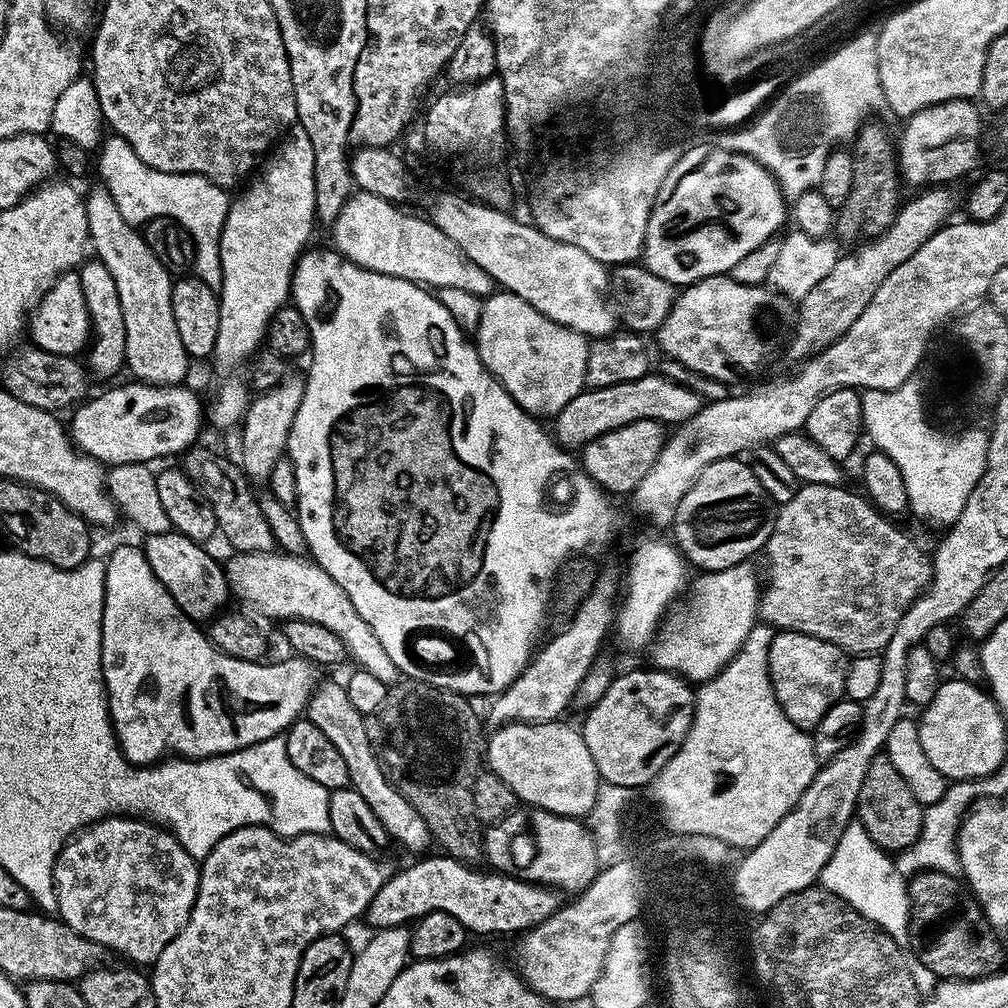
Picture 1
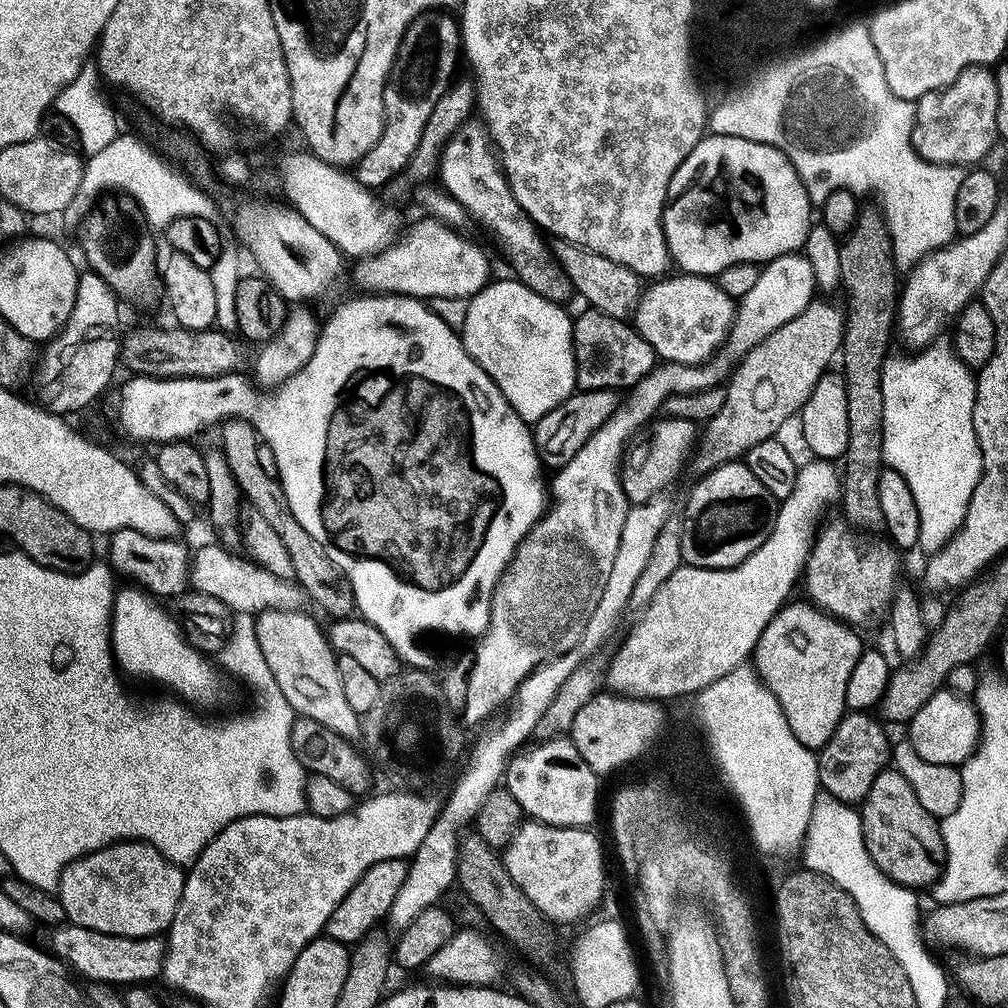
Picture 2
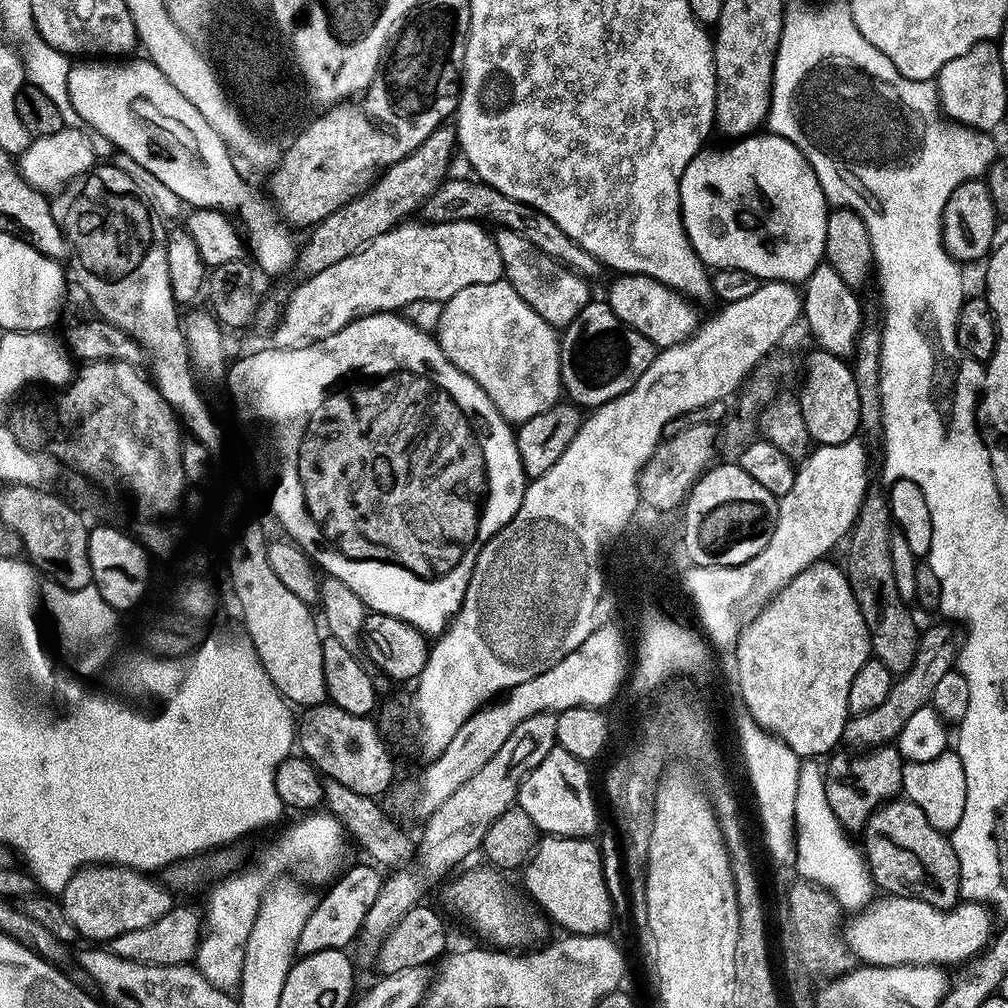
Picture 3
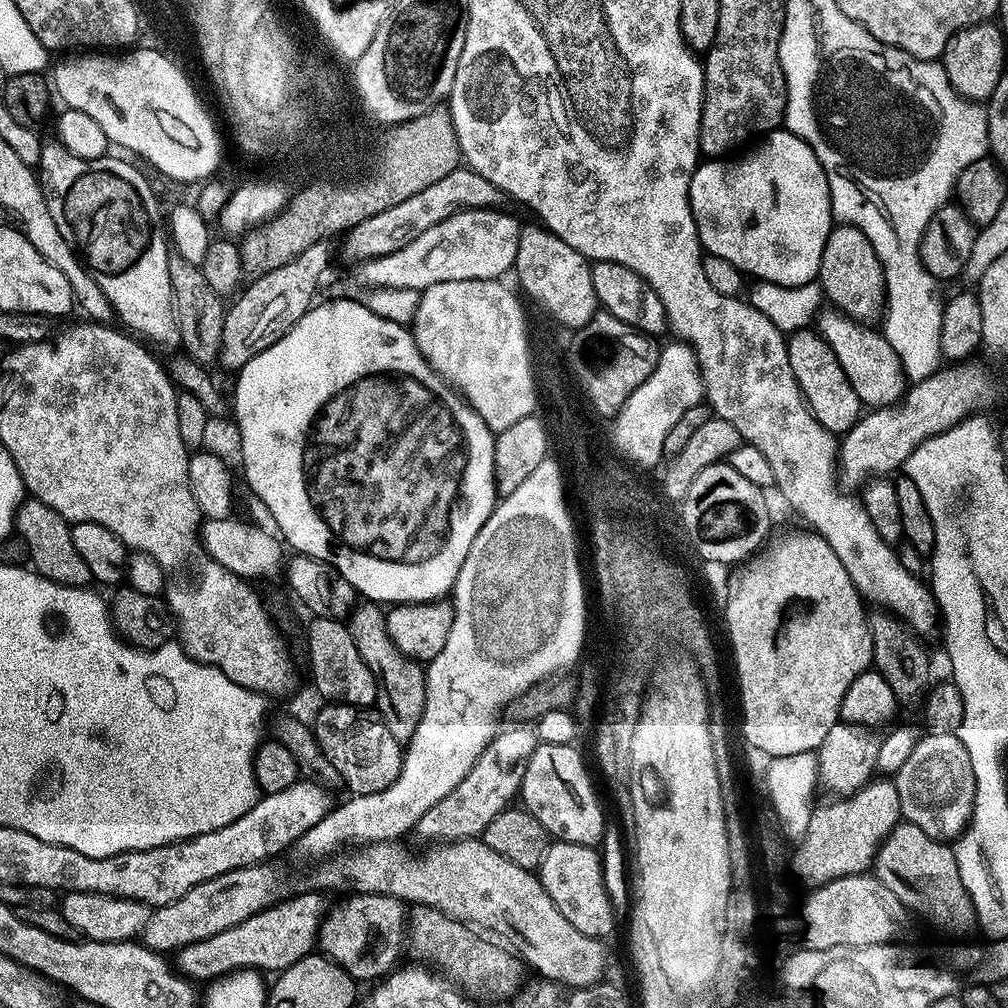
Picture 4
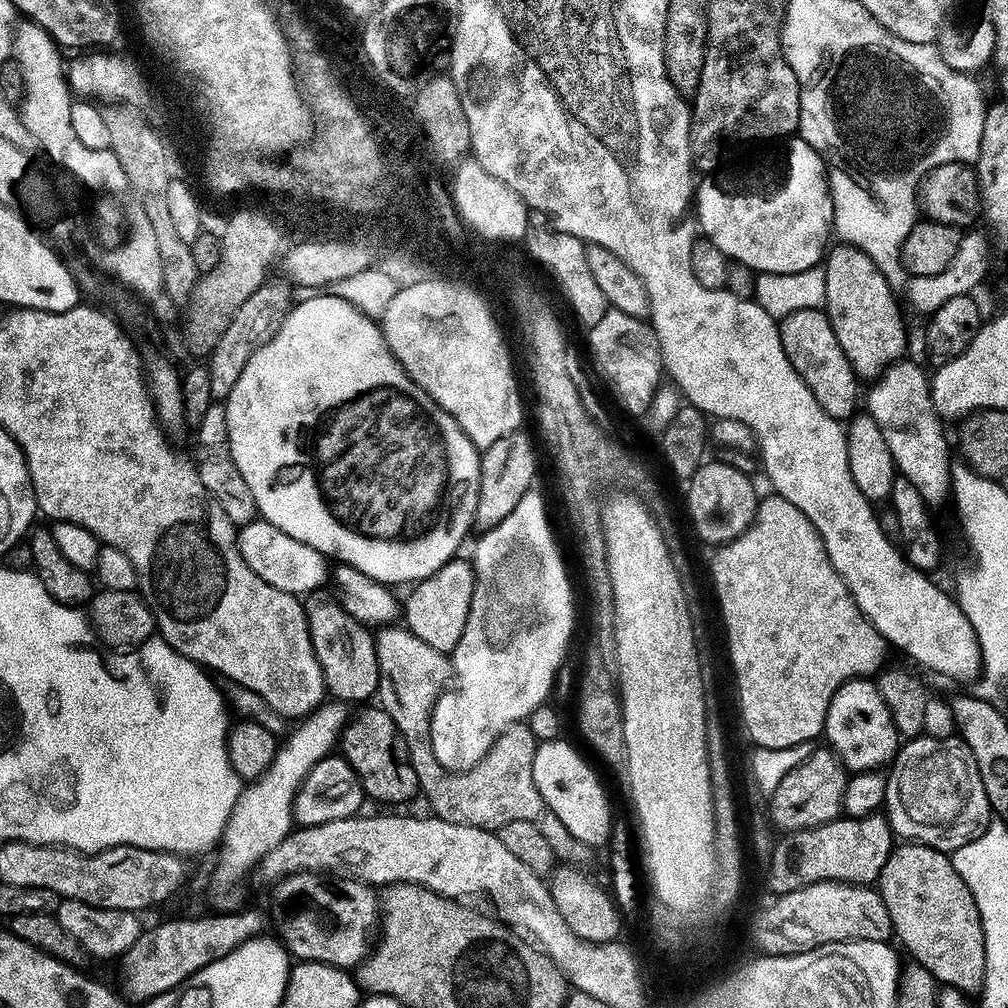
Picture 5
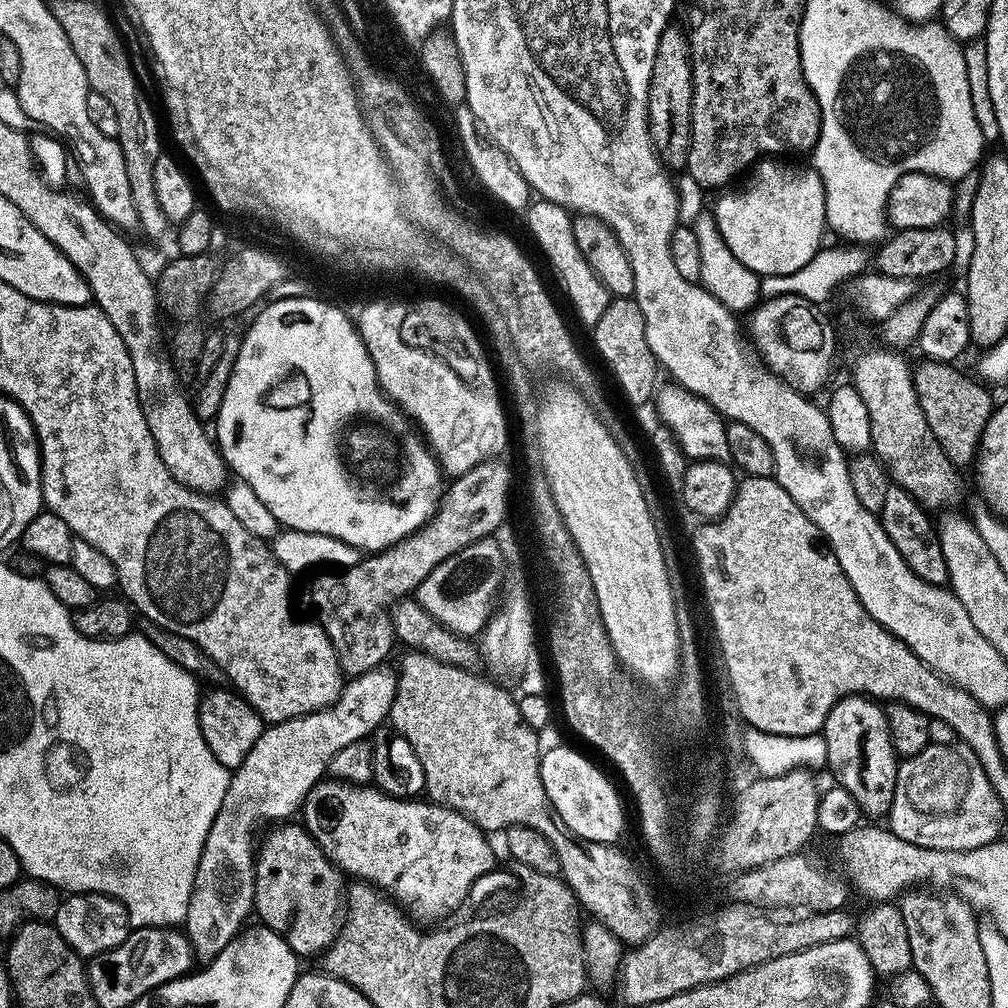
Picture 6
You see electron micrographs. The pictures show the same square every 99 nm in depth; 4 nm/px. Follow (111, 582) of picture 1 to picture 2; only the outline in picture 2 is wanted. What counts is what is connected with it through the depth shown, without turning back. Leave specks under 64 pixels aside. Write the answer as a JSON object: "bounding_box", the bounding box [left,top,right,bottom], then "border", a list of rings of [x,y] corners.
{"bounding_box":[112,586,226,710],"border":[[[124,586],[112,601],[112,654],[125,677],[141,676],[164,688],[173,688],[183,703],[196,710],[216,708],[224,700],[226,676],[207,655],[188,644],[171,611],[159,608],[157,601],[140,586]]]}

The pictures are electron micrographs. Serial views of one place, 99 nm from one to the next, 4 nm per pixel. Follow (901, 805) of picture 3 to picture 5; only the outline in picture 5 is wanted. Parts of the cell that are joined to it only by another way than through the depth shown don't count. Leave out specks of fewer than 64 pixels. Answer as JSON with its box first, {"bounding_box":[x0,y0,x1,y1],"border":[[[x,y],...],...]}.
{"bounding_box":[878,842,986,994],"border":[[[915,842],[893,847],[880,871],[878,891],[886,902],[886,910],[890,910],[895,939],[912,952],[915,963],[921,964],[941,985],[956,987],[965,994],[981,991],[986,970],[982,922],[974,895],[962,882],[958,870],[954,870],[949,853]]]}

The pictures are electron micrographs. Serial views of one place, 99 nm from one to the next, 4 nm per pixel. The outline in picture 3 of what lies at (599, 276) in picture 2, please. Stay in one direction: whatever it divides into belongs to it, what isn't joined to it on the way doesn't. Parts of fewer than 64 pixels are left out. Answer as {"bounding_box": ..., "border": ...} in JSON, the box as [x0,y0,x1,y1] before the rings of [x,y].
{"bounding_box":[423,178,602,278],"border":[[[479,178],[471,179],[446,179],[423,203],[423,219],[431,223],[450,223],[455,220],[477,222],[493,220],[500,228],[509,228],[514,230],[514,234],[522,234],[522,238],[526,238],[535,248],[542,250],[542,254],[554,258],[560,264],[565,264],[567,268],[572,269],[580,276],[593,278],[592,276],[602,272],[600,260],[594,258],[594,254],[582,250],[582,246],[578,246],[578,242],[574,242],[574,238],[570,238],[570,234],[566,234],[566,230],[560,229],[558,222],[554,222],[554,218],[546,218],[546,214],[542,214],[542,210],[538,210],[526,202],[518,202],[514,198],[502,194],[502,190],[494,190],[494,186],[485,184]]]}

